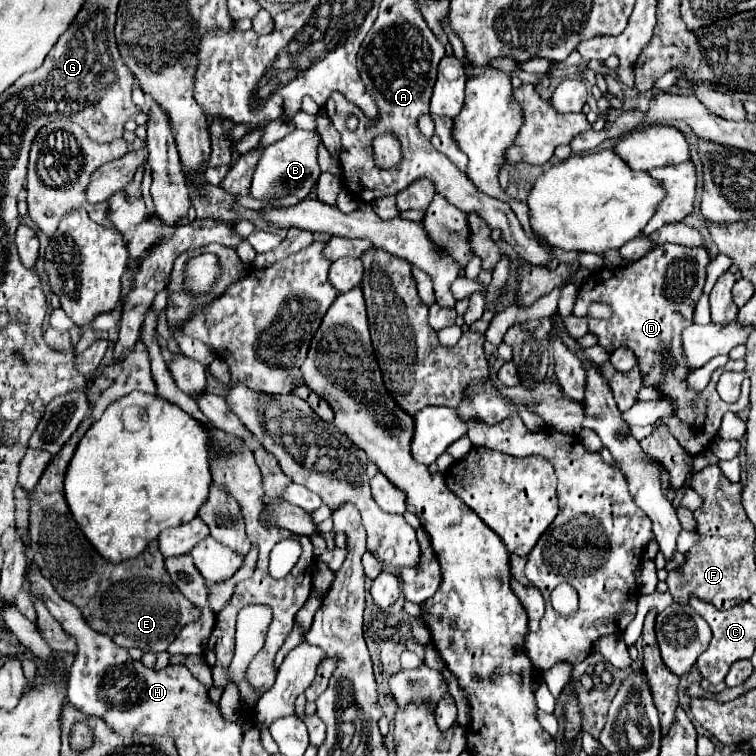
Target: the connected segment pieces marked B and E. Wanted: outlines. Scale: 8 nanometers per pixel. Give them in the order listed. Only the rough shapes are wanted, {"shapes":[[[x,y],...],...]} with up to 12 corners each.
{"shapes":[[[294,130],[256,166],[254,198],[306,198],[318,182],[316,130]],[[92,422],[54,456],[30,500],[42,576],[94,630],[164,652],[200,608],[170,580],[158,540],[114,564],[64,496]]]}

